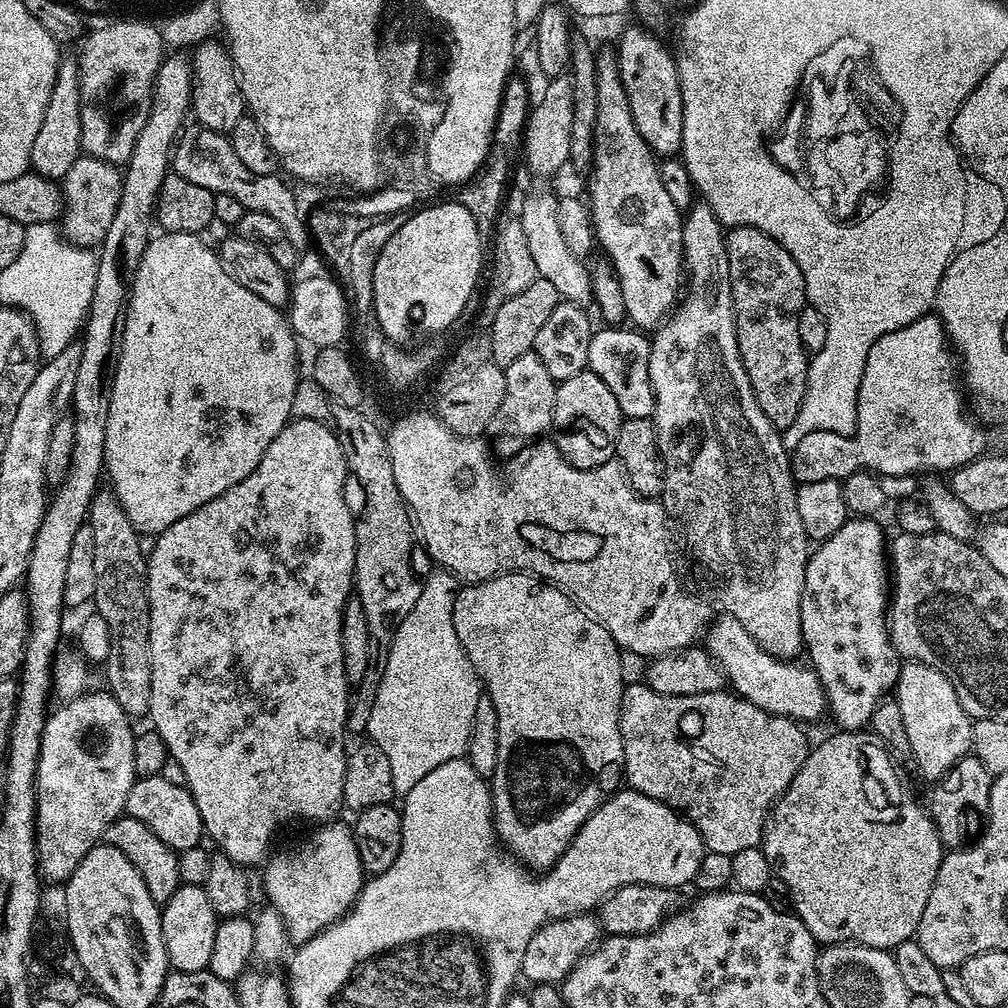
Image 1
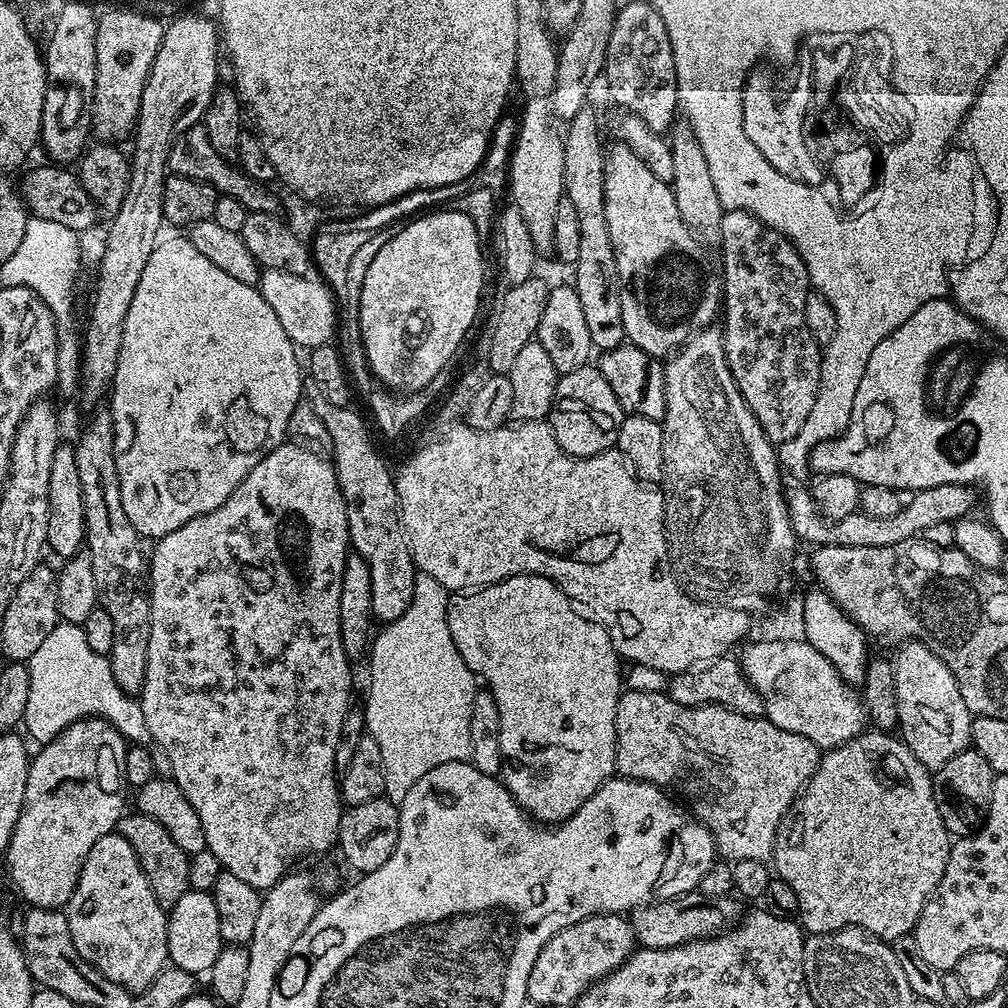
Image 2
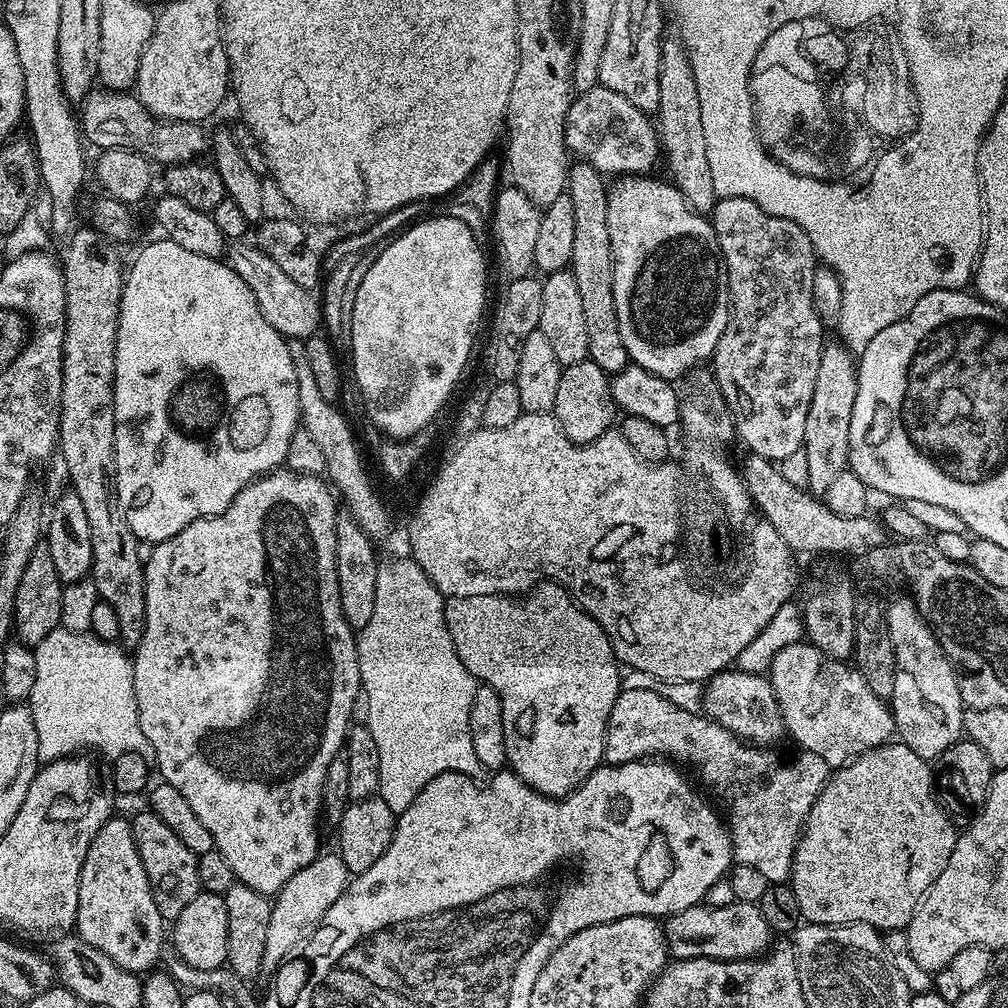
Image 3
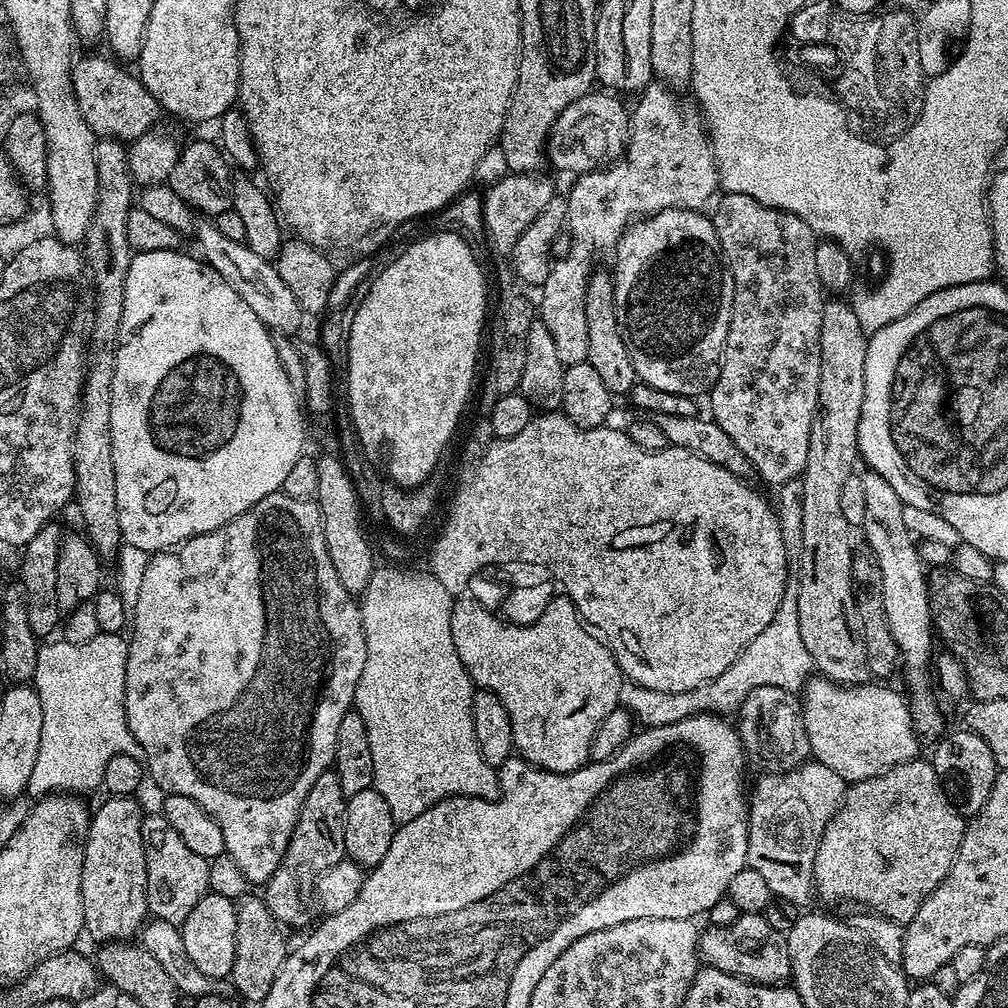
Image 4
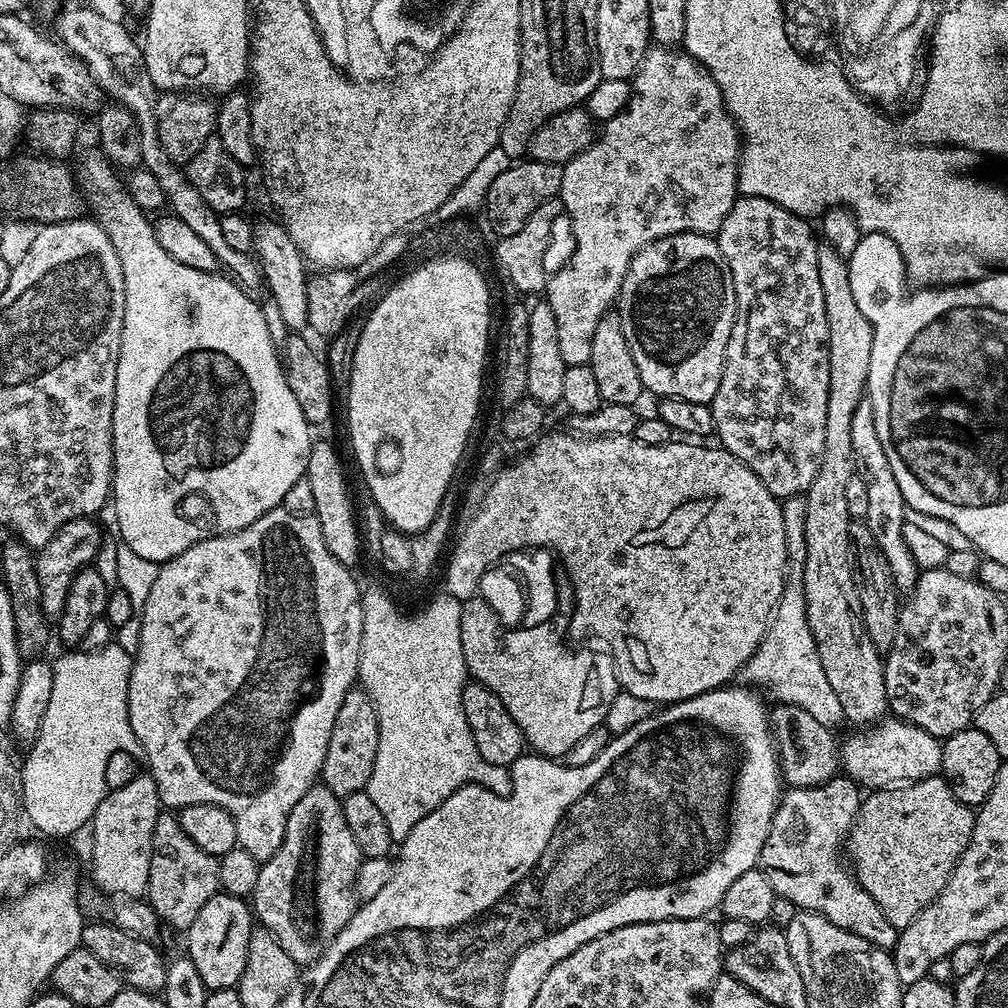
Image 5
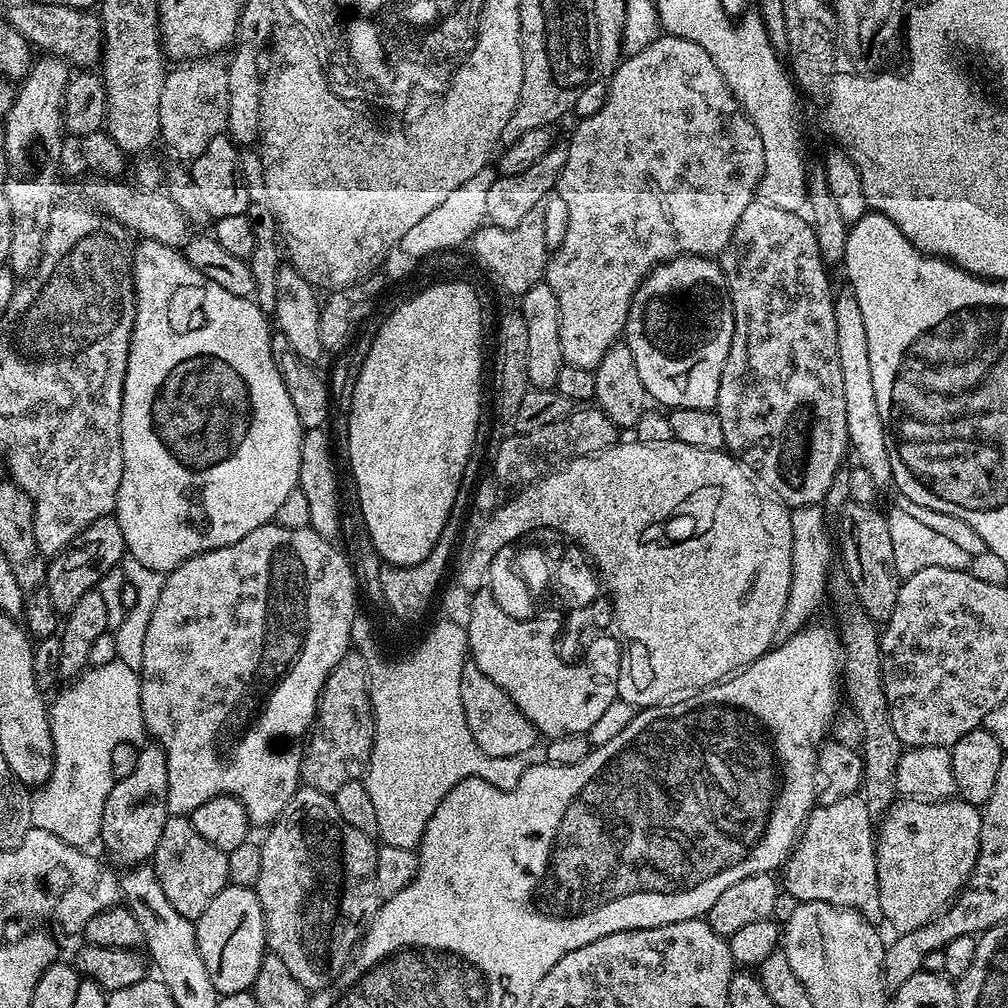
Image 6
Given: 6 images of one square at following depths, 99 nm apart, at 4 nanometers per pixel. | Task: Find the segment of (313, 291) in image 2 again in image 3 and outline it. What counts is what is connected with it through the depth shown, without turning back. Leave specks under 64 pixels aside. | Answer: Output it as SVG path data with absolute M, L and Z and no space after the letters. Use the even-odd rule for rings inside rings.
M236 242L227 249L226 262L250 286L266 322L274 326L288 340L307 340L309 336L317 335L322 328L322 304L319 299L316 300L311 291L298 282L294 282L286 274L282 274L282 269L275 262L270 262L266 254L256 247L252 242Z

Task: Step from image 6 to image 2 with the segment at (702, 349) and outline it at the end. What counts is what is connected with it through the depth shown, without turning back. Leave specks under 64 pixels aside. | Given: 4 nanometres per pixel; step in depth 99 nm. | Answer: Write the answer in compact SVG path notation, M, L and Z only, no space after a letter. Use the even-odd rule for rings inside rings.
M627 144L613 145L604 157L606 230L610 230L622 285L624 335L638 350L668 358L688 341L689 333L680 332L680 323L695 308L697 329L713 327L712 319L721 315L722 276L713 257L708 257L709 249L682 222L670 185L655 176Z

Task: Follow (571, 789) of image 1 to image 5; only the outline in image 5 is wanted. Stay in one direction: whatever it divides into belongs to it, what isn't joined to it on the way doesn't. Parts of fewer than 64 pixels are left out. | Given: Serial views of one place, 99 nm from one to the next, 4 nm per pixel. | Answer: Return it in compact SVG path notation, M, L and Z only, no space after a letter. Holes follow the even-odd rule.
M481 598L463 601L460 609L462 610L462 618L460 619L462 658L468 667L469 677L475 683L486 686L491 692L498 694L498 698L502 698L506 710L510 710L510 718L514 718L514 722L518 722L518 726L522 730L525 745L533 753L549 758L563 758L570 750L570 746L574 746L574 742L579 742L583 736L590 734L590 730L603 725L606 710L610 710L610 702L614 702L617 692L608 692L608 690L594 690L592 692L590 690L590 692L578 694L578 692L574 692L572 674L568 678L568 672L572 672L572 670L568 670L570 664L560 664L560 668L566 668L566 670L544 670L544 668L554 668L554 666L552 664L530 664L528 662L530 656L540 658L540 648L532 648L532 646L540 644L542 638L548 644L548 660L556 660L556 656L560 660L570 658L573 649L569 645L564 645L564 640L558 633L545 630L544 626L502 628L494 610Z

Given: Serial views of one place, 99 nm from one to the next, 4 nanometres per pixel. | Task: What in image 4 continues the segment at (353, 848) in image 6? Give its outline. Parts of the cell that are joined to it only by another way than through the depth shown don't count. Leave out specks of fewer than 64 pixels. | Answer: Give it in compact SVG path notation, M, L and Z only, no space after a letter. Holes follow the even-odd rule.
M335 771L322 773L318 782L310 786L310 794L306 794L306 802L302 802L292 841L288 843L288 849L278 870L274 870L268 883L263 885L262 899L266 902L266 906L274 914L274 918L289 929L290 927L307 929L313 923L311 904L314 904L316 879L327 868L345 859L345 803L346 797Z

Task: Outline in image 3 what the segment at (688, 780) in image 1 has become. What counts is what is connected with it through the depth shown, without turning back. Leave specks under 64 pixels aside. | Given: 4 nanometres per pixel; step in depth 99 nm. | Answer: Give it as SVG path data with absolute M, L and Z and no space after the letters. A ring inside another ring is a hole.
M621 690L614 702L614 706L610 710L610 718L606 726L606 738L604 739L604 764L629 764L635 760L667 758L677 765L685 766L684 764L689 764L690 767L696 768L701 782L716 795L717 801L715 800L715 803L718 805L723 819L727 823L728 833L732 839L733 861L742 866L754 866L754 870L760 871L767 878L769 884L786 884L792 878L792 859L796 853L796 843L800 841L800 833L804 827L804 821L807 820L810 810L818 798L818 794L824 789L825 784L828 783L830 766L826 762L822 762L822 758L818 758L818 754L810 754L803 750L797 751L798 754L793 760L784 761L780 761L772 752L775 751L769 750L764 746L750 744L747 740L741 740L739 736L735 736L730 730L717 724L715 720L709 720L703 714L686 712L678 706L674 706L669 700L662 698L657 692L651 692L650 690Z

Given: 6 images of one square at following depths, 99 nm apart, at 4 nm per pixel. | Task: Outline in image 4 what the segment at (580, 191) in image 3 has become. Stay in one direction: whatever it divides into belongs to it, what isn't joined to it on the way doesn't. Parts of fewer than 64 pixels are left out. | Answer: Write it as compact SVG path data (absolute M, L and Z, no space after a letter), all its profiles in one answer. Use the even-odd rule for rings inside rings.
M593 271L592 277L588 280L586 286L586 346L588 347L586 362L594 366L606 390L610 390L613 397L627 397L638 381L634 362L630 362L630 350L626 350L626 342L622 338L622 330L618 322L616 282L611 271Z

